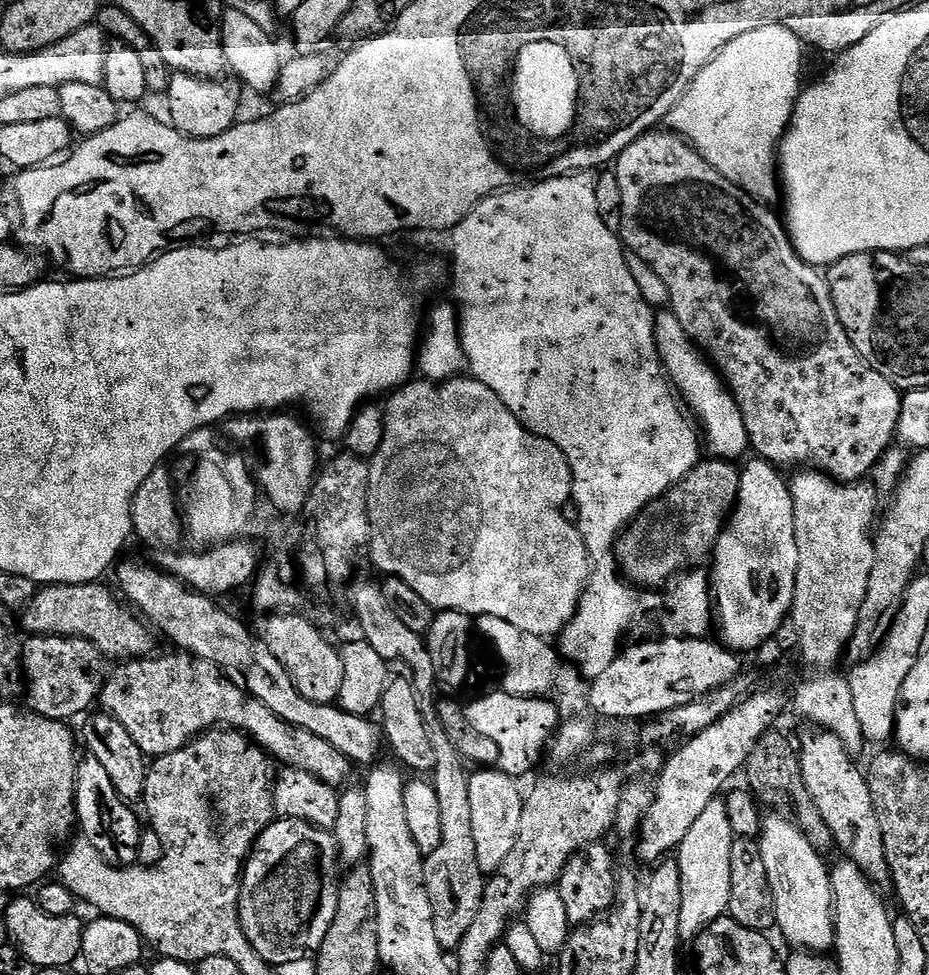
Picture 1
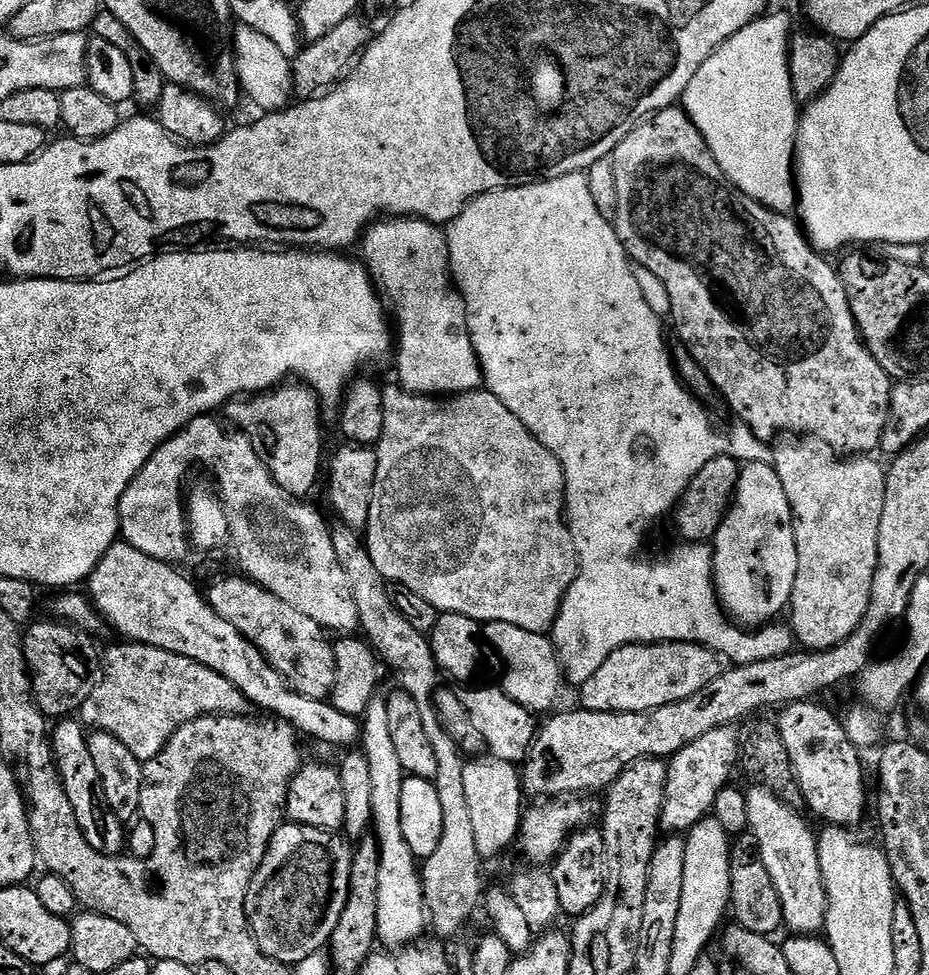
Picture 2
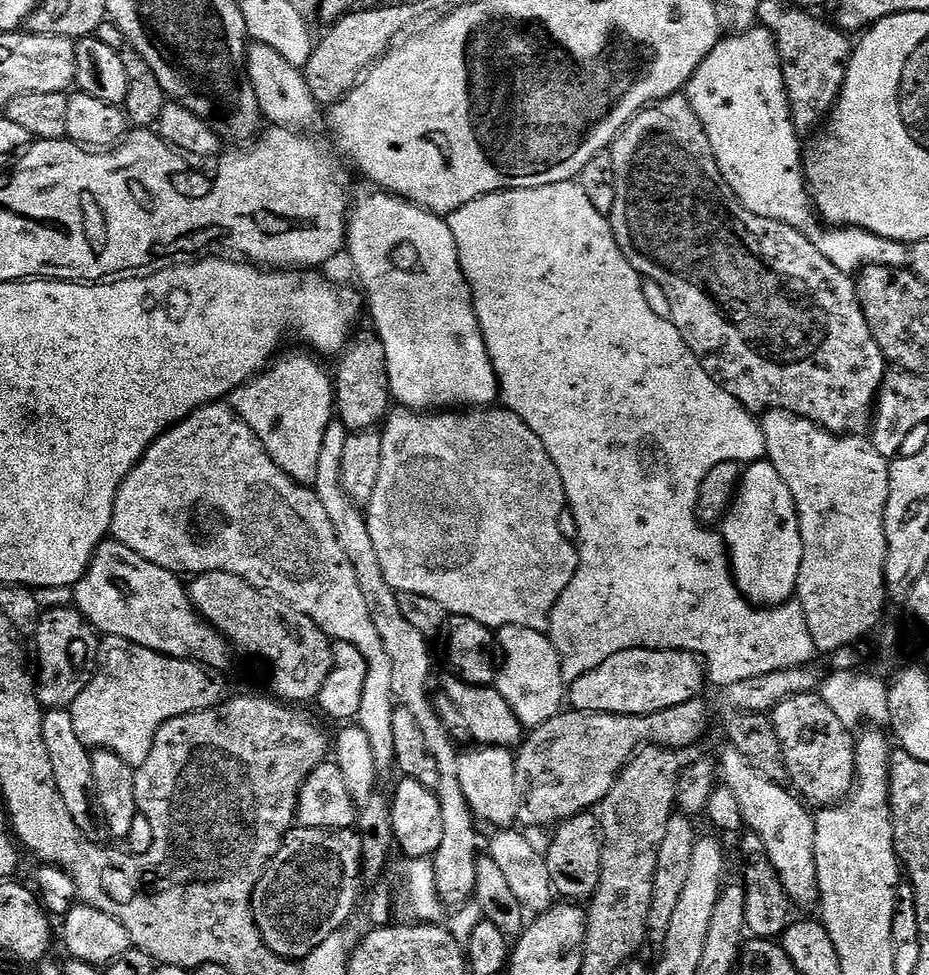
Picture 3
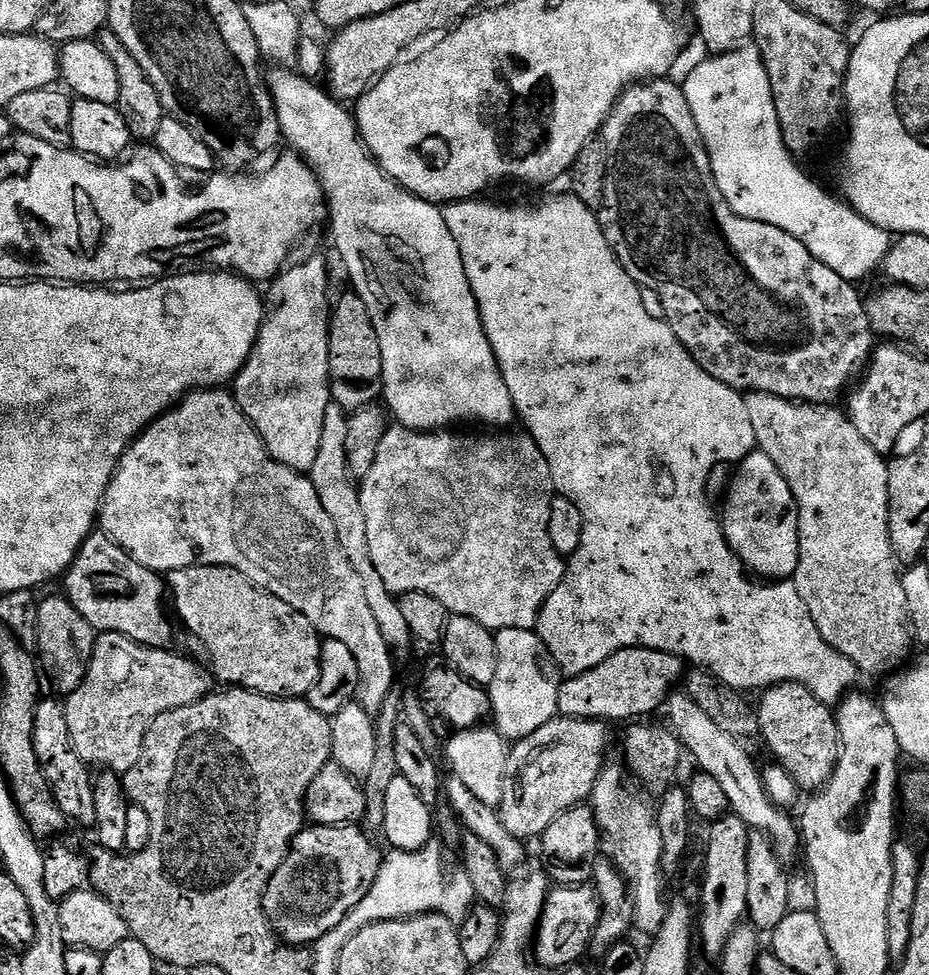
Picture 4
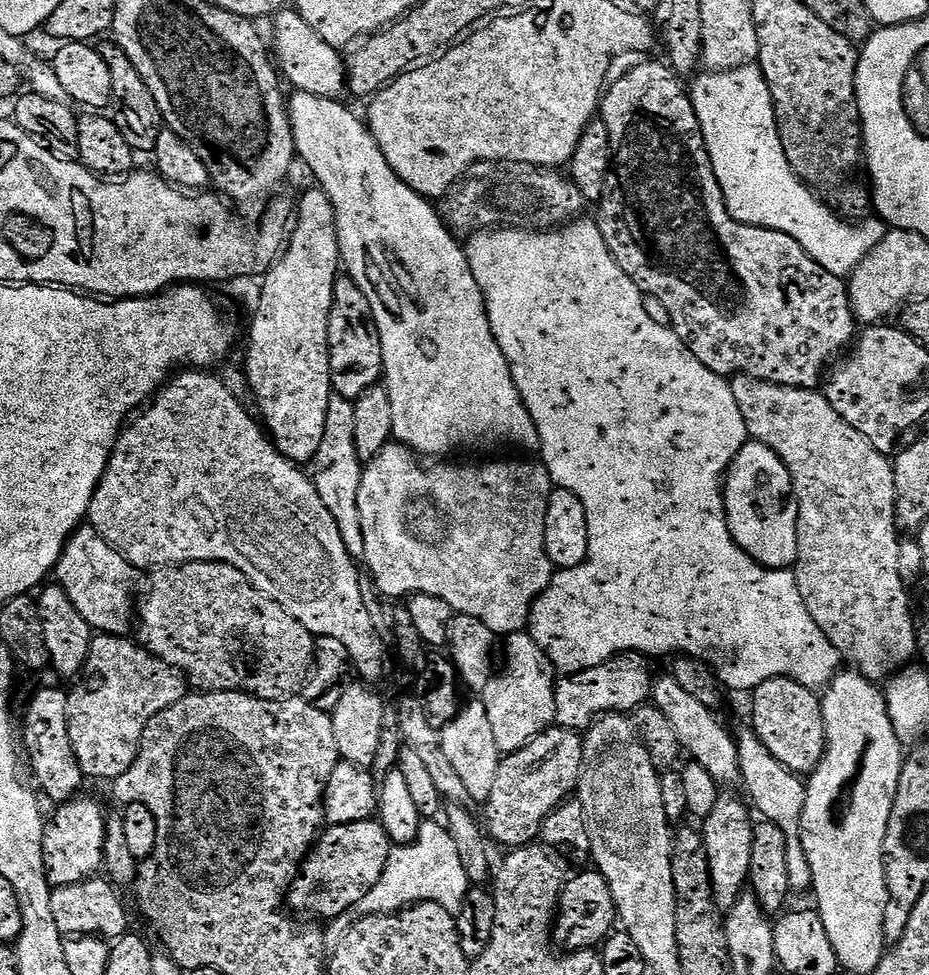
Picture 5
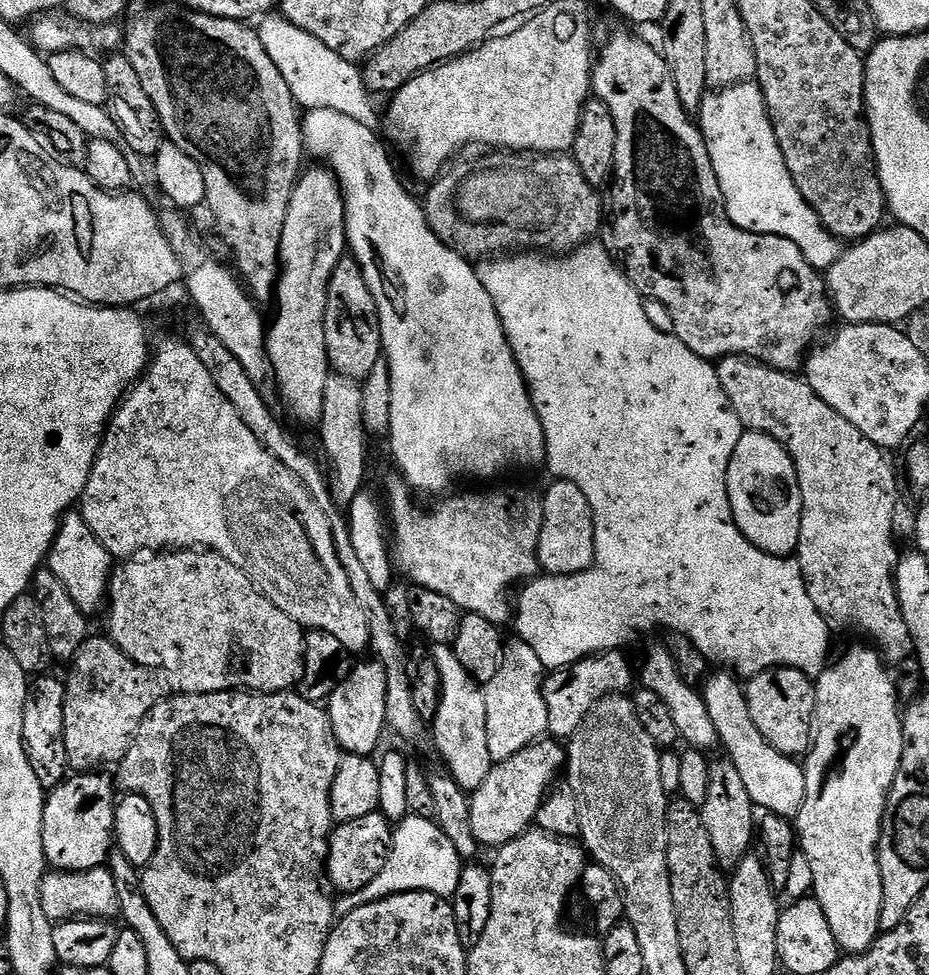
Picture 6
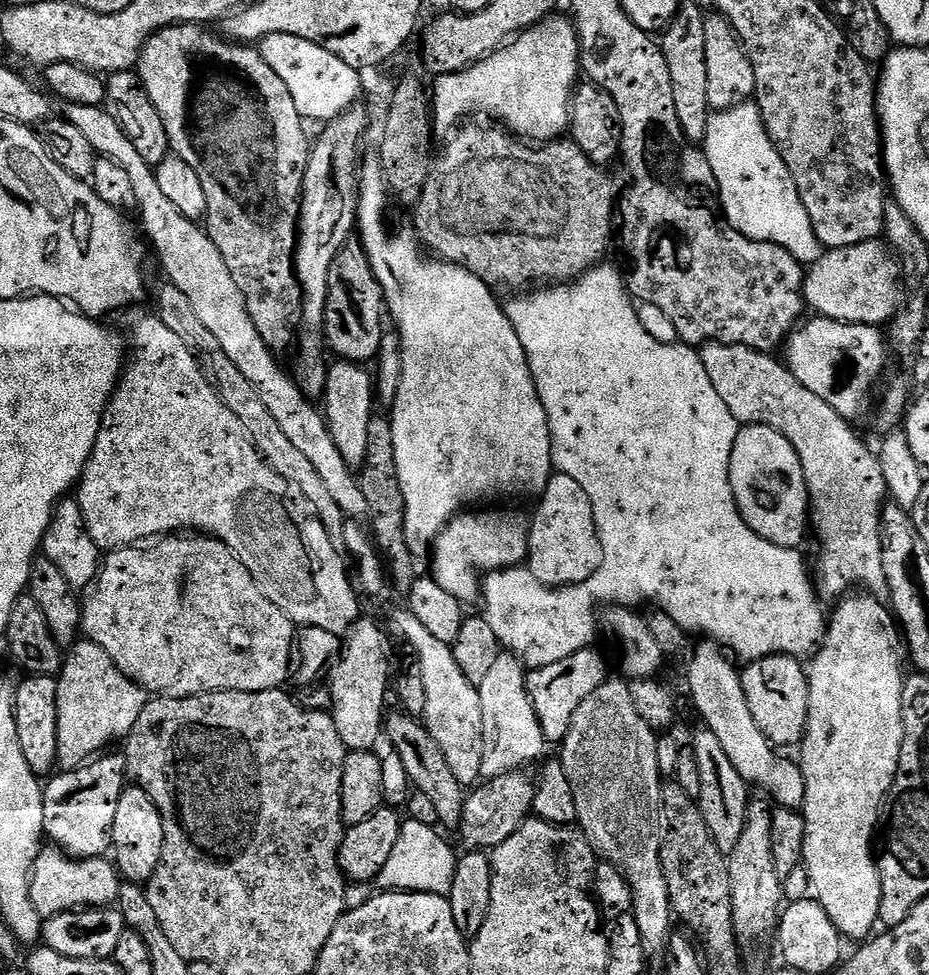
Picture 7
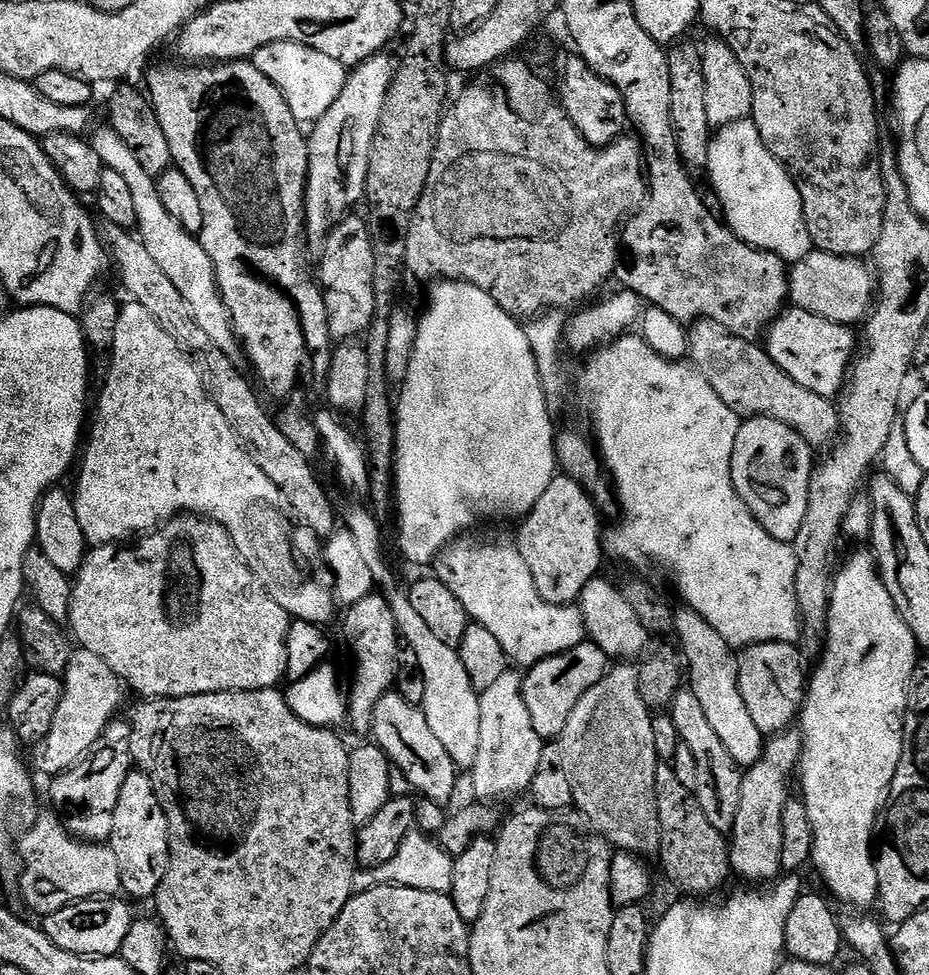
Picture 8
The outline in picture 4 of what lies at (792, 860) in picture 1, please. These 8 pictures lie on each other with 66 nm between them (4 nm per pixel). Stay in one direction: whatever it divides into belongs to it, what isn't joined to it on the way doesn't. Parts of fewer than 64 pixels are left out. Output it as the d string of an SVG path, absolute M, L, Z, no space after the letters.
M676 690L664 701L663 715L668 715L667 723L673 732L680 738L684 751L689 757L696 759L696 768L699 771L710 774L722 785L722 791L726 793L731 815L742 818L742 822L749 829L757 828L770 838L778 858L782 861L791 861L790 858L796 851L802 848L802 833L795 819L787 816L788 812L771 800L763 786L761 769L756 769L752 756L747 752L745 745L739 740L730 738L726 730L720 729L701 708L694 698L688 696L687 691Z

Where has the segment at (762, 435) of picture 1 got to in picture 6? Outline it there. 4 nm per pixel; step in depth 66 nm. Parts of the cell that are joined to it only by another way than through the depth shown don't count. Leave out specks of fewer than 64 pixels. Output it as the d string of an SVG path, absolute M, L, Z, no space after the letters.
M612 32L608 36L608 41L601 48L599 45L598 55L592 65L591 91L595 99L606 102L606 106L610 106L610 115L614 118L614 130L618 130L618 146L614 146L614 166L610 181L612 193L606 196L606 232L608 228L606 244L618 256L620 252L619 259L632 285L640 291L641 296L656 299L666 306L670 312L671 321L674 322L675 336L682 342L686 342L686 346L690 346L690 350L694 350L694 354L698 354L704 360L719 362L725 356L749 356L750 359L757 360L759 364L765 364L779 372L799 373L803 369L810 349L817 343L816 331L826 327L831 320L834 320L834 309L828 295L825 277L814 266L810 266L810 262L806 262L802 250L798 250L798 246L794 246L790 238L754 234L730 222L728 211L724 208L724 195L718 186L714 166L710 162L704 133L700 131L699 123L679 101L674 78L670 78L670 66L666 66L663 56L653 45L651 48L646 41L639 40L638 37L631 36L628 32Z

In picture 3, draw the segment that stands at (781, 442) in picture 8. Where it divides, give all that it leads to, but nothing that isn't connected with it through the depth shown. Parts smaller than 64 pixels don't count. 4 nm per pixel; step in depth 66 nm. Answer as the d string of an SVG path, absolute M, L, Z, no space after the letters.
M767 458L757 460L743 469L732 507L722 521L722 535L732 566L732 576L736 580L738 590L746 599L757 606L775 606L793 599L798 582L798 566L802 566L800 515L796 512L790 486L782 482L782 474L774 470Z

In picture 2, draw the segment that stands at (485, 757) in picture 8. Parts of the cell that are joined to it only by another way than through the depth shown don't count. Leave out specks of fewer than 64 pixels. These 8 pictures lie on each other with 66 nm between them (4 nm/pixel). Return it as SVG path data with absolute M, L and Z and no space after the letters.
M494 622L483 625L484 639L489 645L496 647L498 655L504 659L504 693L518 706L533 714L547 713L552 703L560 696L562 685L562 669L556 647L543 632L522 630L522 626L510 626L510 622Z

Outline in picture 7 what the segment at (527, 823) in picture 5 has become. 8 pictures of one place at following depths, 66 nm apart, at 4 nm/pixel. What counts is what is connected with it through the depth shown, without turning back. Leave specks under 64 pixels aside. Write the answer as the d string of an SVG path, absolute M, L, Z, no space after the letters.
M517 770L491 777L487 782L473 787L467 793L458 829L461 849L491 850L497 848L502 846L502 842L506 842L506 838L510 838L510 834L514 834L514 830L524 825L532 811L534 791L533 777L531 780L526 773L527 771Z

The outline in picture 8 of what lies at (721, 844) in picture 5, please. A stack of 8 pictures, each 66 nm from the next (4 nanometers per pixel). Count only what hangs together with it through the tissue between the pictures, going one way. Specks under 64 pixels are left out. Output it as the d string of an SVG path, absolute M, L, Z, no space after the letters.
M681 690L674 698L670 715L680 735L680 743L690 746L690 751L694 753L694 762L698 769L698 782L694 791L698 798L698 806L702 806L706 818L710 818L714 830L725 834L731 833L735 819L738 818L738 804L742 802L744 781L742 768L730 756L725 743L718 738L718 733L706 718L696 693L691 690Z

